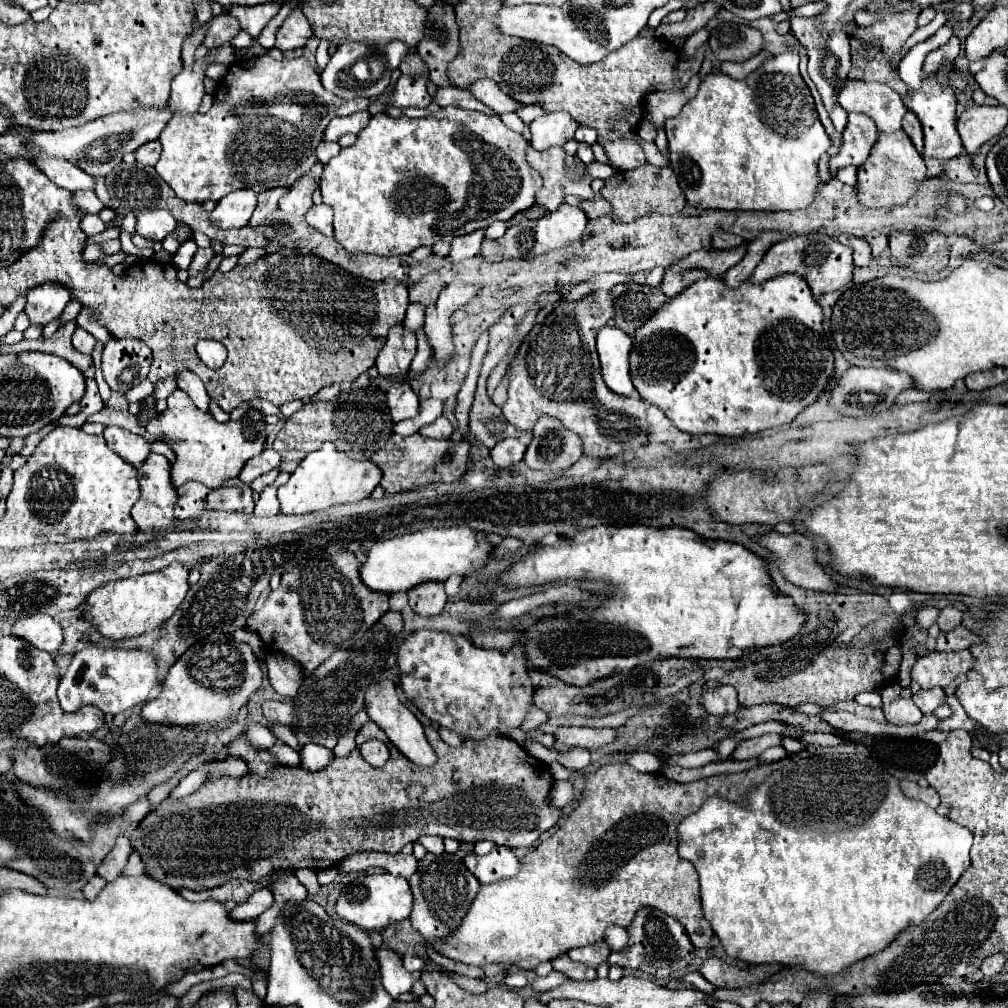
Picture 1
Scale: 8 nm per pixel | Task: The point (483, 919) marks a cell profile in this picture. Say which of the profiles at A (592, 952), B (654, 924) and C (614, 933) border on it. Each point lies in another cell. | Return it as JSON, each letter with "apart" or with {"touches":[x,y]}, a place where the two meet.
{"A":{"touches":[585,946]},"B":{"touches":[670,916]},"C":{"touches":[611,924]}}

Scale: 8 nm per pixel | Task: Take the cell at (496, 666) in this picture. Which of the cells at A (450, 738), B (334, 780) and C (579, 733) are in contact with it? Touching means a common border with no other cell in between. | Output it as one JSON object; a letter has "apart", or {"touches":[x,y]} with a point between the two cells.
{"A":{"touches":[453,730]},"B":{"touches":[486,737]},"C":"apart"}

